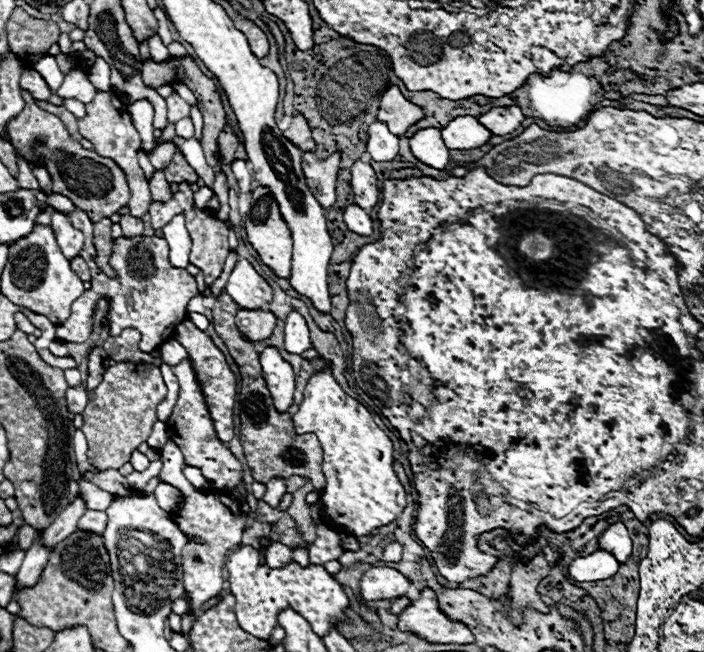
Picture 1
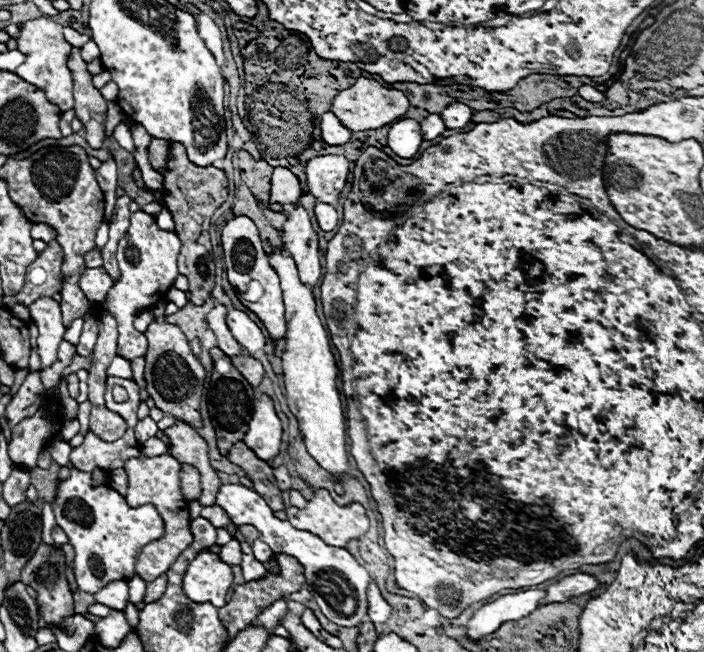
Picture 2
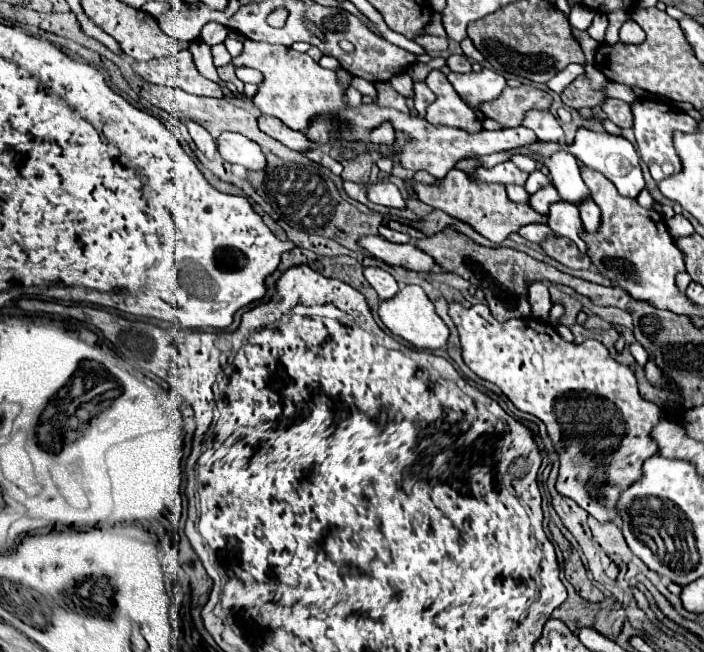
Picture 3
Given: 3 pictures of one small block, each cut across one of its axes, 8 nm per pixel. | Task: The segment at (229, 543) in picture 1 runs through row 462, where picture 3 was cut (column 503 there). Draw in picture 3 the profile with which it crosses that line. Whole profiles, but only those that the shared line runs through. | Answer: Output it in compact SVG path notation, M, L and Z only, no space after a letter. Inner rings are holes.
M502 162L494 168L478 168L478 180L482 182L498 182L498 184L518 184L526 180L526 172L518 170L514 162Z

